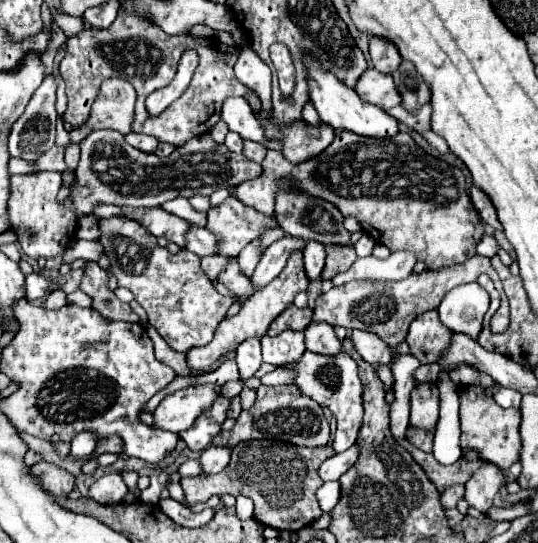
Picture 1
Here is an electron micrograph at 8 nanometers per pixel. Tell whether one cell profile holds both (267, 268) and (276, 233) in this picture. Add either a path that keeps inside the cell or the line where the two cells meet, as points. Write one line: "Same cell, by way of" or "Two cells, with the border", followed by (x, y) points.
Two cells, with the border (261, 256), (270, 247), (270, 244), (280, 240), (285, 235)

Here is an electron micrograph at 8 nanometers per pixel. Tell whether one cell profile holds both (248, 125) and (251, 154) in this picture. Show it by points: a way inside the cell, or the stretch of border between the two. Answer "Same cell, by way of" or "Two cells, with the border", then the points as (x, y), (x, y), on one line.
Two cells, with the border (243, 140), (250, 139), (254, 142), (259, 142), (260, 144), (263, 144), (264, 146), (266, 146), (266, 148), (269, 149)

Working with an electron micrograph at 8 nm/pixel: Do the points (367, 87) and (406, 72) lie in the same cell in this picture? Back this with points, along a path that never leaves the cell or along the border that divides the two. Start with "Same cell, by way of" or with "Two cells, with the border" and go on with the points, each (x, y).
Two cells, with the border (392, 75), (396, 88), (401, 92), (402, 103), (400, 106)

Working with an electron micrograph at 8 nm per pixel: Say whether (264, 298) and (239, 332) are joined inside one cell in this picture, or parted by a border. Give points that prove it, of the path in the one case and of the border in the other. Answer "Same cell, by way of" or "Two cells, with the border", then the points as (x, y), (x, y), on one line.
Same cell, by way of (247, 313)

